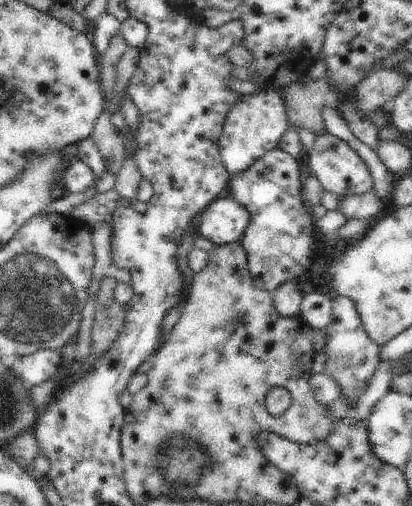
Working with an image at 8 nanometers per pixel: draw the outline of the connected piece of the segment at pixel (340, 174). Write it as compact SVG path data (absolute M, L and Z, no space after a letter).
M331 133L319 135L308 154L310 172L316 175L324 190L342 196L364 195L374 190L374 180L367 163L344 141Z

